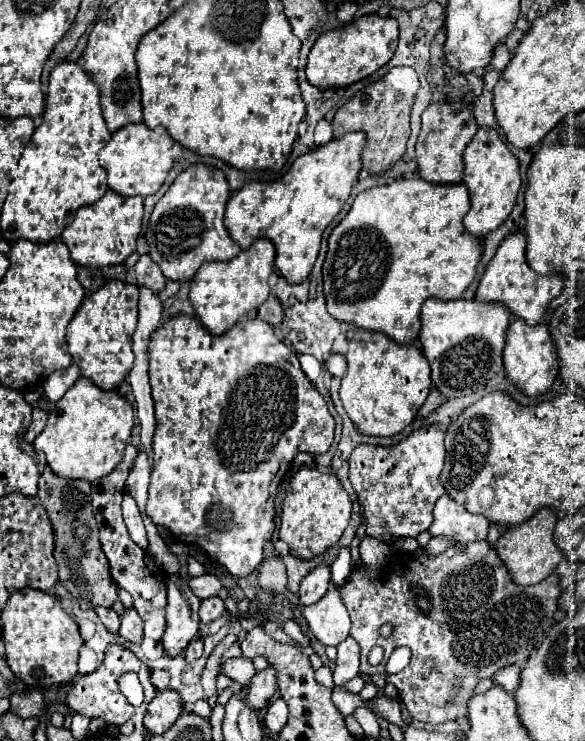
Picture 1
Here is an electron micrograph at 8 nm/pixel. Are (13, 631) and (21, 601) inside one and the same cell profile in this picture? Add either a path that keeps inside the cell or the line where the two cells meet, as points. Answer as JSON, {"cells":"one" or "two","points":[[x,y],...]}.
{"cells":"one","points":[[11,632],[9,611]]}

